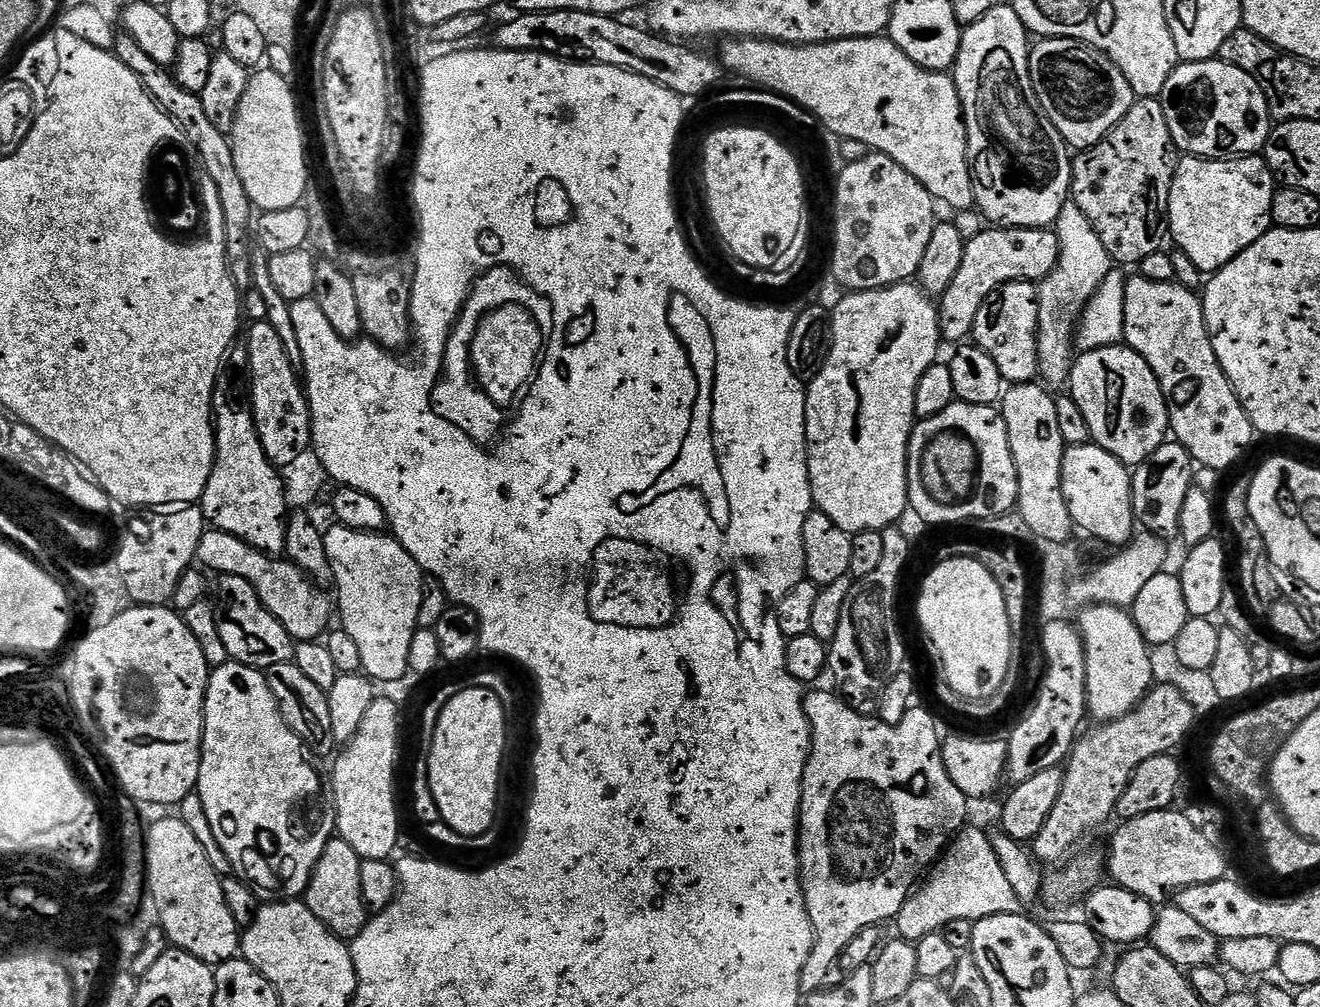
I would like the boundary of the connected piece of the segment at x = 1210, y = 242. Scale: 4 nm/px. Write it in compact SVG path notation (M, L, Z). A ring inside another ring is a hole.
M1185 155L1177 163L1170 186L1166 228L1177 249L1203 274L1215 274L1273 227L1272 203L1278 181L1263 155L1205 160Z

